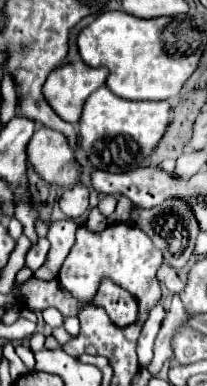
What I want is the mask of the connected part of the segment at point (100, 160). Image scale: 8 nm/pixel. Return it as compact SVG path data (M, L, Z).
M100 87L84 103L80 117L80 147L94 169L124 173L142 163L160 143L168 127L168 117L168 101L126 101L116 97L110 89Z

